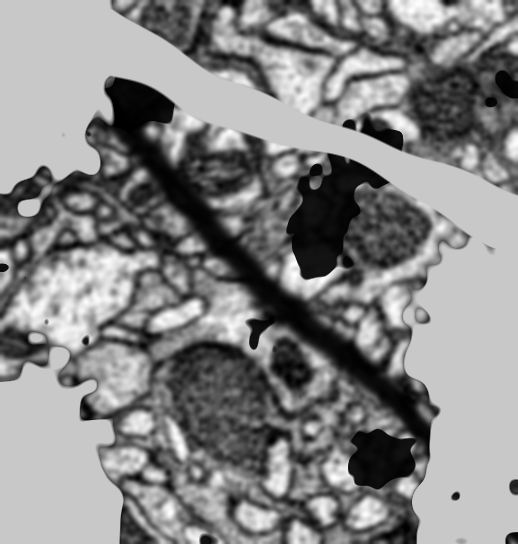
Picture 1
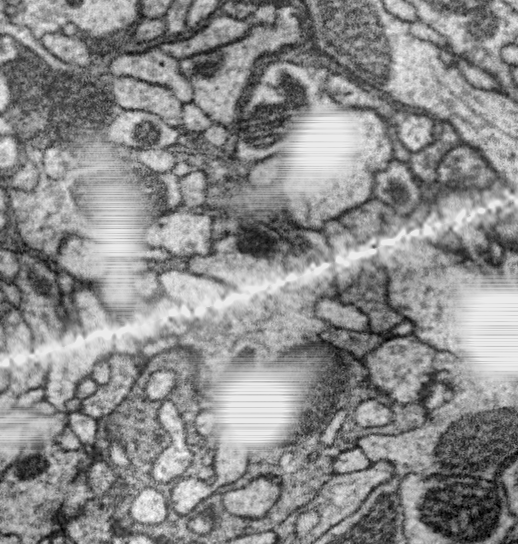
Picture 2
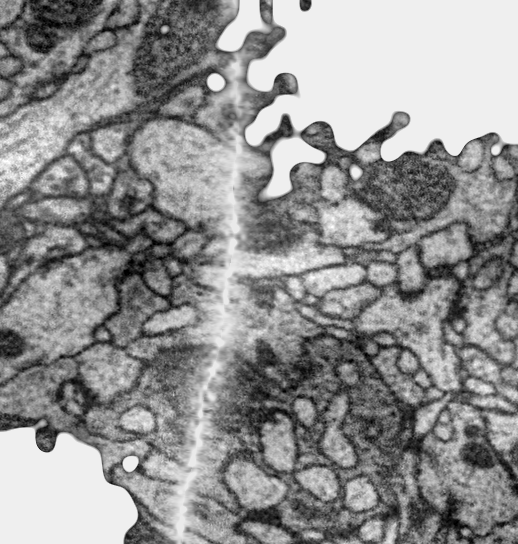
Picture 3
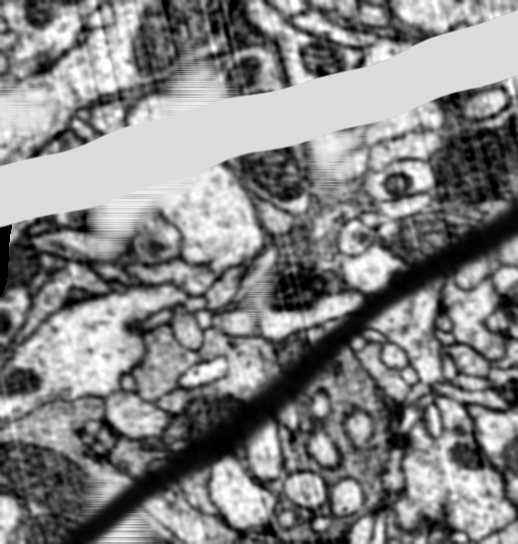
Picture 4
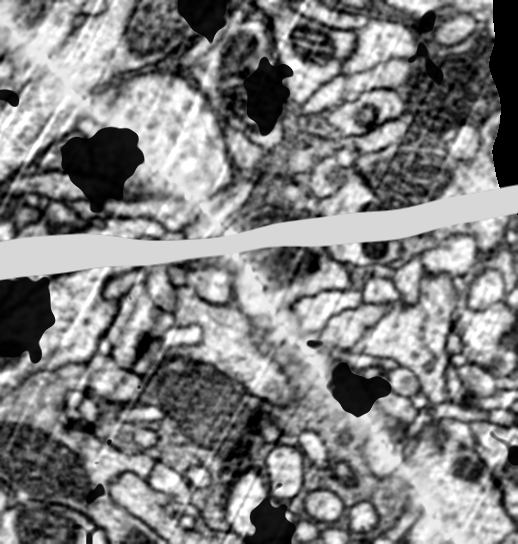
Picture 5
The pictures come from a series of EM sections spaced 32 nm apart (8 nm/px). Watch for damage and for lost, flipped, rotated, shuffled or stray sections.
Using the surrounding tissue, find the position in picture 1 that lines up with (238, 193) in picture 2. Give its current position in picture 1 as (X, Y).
(255, 236)

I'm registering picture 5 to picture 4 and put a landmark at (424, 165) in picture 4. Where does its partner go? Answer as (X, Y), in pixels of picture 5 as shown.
(393, 95)

